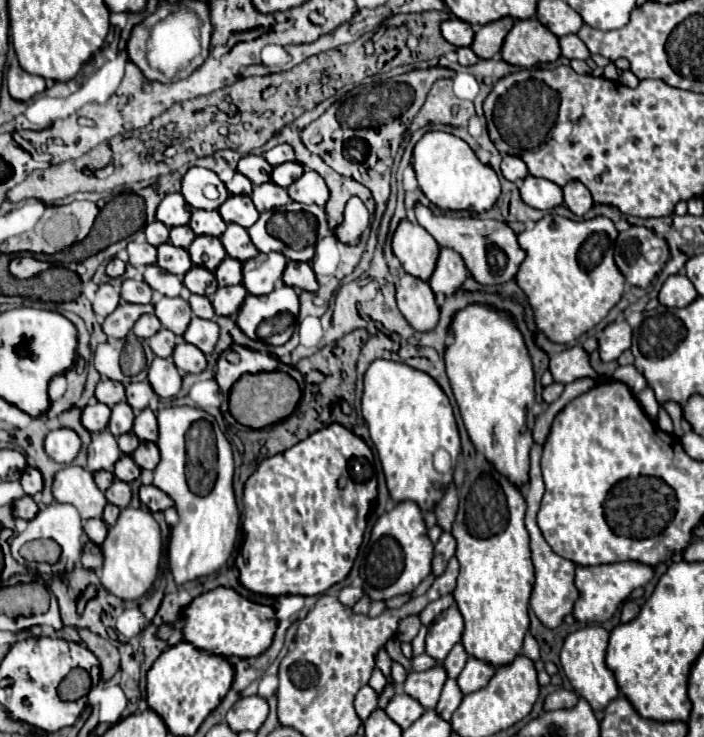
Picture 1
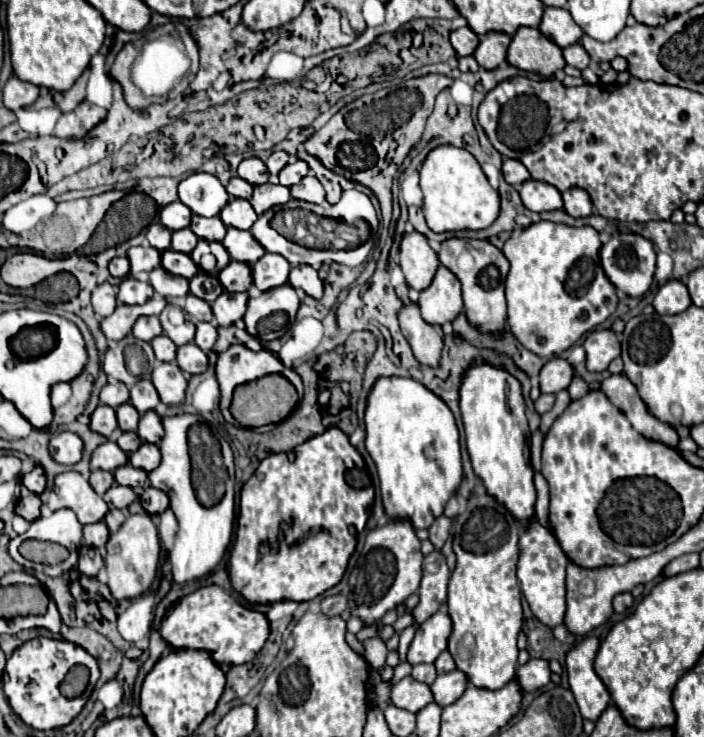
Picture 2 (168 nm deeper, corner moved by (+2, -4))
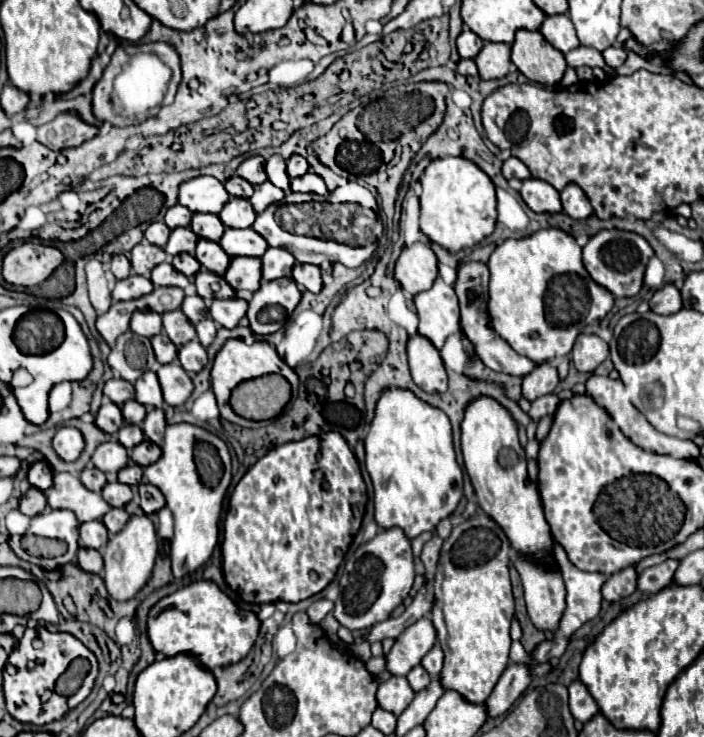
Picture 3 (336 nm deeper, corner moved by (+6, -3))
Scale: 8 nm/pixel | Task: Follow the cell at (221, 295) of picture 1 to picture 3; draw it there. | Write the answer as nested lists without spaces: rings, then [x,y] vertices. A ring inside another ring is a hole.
[[[231,298],[231,300],[213,300],[209,306],[211,318],[225,328],[235,328],[239,320],[247,314],[247,302],[241,298]]]

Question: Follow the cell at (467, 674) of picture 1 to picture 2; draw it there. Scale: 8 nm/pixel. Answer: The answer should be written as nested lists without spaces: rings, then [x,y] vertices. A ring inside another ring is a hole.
[[[459,669],[449,671],[447,675],[439,675],[435,679],[435,683],[431,685],[435,703],[439,703],[441,707],[447,707],[447,705],[455,703],[463,695],[463,691],[467,689],[467,685],[469,685],[469,679]]]

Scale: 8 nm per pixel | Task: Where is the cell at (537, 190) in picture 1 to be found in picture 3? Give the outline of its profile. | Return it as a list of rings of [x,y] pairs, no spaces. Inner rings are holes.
[[[527,178],[523,180],[523,188],[519,190],[521,198],[525,200],[525,204],[533,210],[533,212],[561,212],[561,200],[559,200],[559,192],[545,180],[537,180],[537,178]]]

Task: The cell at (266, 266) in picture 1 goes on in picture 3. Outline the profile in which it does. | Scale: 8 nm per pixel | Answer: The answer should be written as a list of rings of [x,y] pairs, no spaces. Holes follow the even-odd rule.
[[[269,248],[261,260],[263,260],[263,278],[265,280],[291,278],[291,270],[295,264],[295,258],[291,252],[287,252],[283,248]]]

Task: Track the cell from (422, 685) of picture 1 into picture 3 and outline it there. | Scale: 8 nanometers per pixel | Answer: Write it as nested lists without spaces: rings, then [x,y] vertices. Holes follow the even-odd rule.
[[[391,676],[389,680],[381,682],[375,694],[379,708],[393,712],[395,716],[399,716],[411,704],[413,696],[415,692],[411,690],[405,676]]]

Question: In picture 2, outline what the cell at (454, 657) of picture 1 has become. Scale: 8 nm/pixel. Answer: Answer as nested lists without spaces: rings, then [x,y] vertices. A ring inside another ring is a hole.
[[[443,651],[443,653],[439,655],[439,659],[435,661],[435,667],[437,667],[437,673],[439,673],[439,675],[453,671],[453,669],[455,669],[455,661],[453,661],[451,653],[449,653],[449,651]]]

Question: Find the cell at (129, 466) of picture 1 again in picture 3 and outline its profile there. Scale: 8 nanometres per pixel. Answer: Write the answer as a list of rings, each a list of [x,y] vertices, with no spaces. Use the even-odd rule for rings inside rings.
[[[129,462],[123,470],[119,470],[119,482],[129,486],[137,486],[141,482],[141,476],[143,476],[143,470],[135,462]]]

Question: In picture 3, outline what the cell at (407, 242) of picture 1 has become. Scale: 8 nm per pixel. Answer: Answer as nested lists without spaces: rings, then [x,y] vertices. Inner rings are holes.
[[[423,242],[403,248],[395,262],[395,278],[399,280],[401,288],[413,296],[429,290],[437,278],[435,252]]]

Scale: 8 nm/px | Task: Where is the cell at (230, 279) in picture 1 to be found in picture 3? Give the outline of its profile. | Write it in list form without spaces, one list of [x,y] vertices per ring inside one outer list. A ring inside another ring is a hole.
[[[233,258],[229,270],[225,272],[225,280],[235,290],[249,290],[255,292],[261,280],[261,260],[259,258]]]

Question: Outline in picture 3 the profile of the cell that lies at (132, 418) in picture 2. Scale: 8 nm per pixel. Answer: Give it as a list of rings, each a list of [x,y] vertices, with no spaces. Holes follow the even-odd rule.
[[[127,400],[121,410],[123,410],[123,418],[129,424],[137,424],[137,426],[143,424],[143,420],[145,420],[145,406],[139,404],[137,400]]]

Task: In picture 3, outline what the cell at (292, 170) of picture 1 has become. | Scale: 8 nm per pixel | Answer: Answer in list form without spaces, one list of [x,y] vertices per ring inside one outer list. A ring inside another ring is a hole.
[[[295,154],[295,156],[291,156],[287,160],[287,174],[289,174],[289,178],[303,176],[303,174],[307,174],[307,170],[309,170],[309,164],[307,164],[307,160],[303,156]]]

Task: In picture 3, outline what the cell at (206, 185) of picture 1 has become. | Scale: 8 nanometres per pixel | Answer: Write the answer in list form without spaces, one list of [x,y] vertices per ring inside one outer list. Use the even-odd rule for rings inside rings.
[[[197,176],[181,184],[179,204],[191,212],[209,212],[219,214],[227,204],[229,194],[225,186],[213,176]]]

